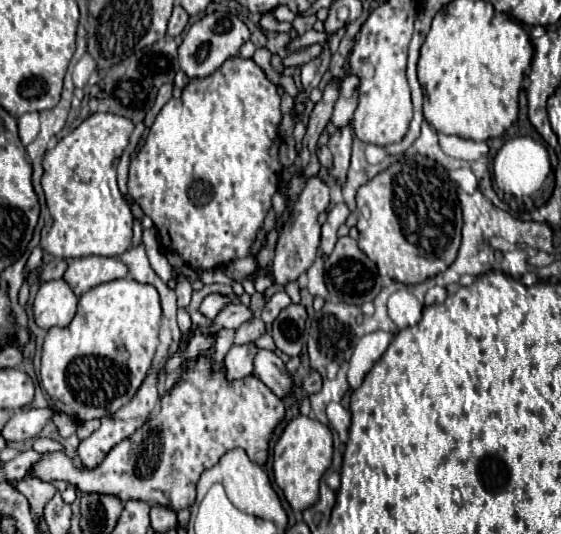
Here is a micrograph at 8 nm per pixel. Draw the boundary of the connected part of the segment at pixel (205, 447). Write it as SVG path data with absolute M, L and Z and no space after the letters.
M210 348L198 360L186 364L180 382L162 394L156 418L148 418L130 436L132 442L114 446L100 466L86 470L62 452L52 452L32 466L32 476L48 482L68 480L86 494L114 494L122 502L134 498L150 506L170 506L170 510L178 512L194 504L200 474L212 468L224 452L240 446L254 464L264 466L270 438L286 412L284 402L254 374L228 380L224 366L214 372L212 352Z

